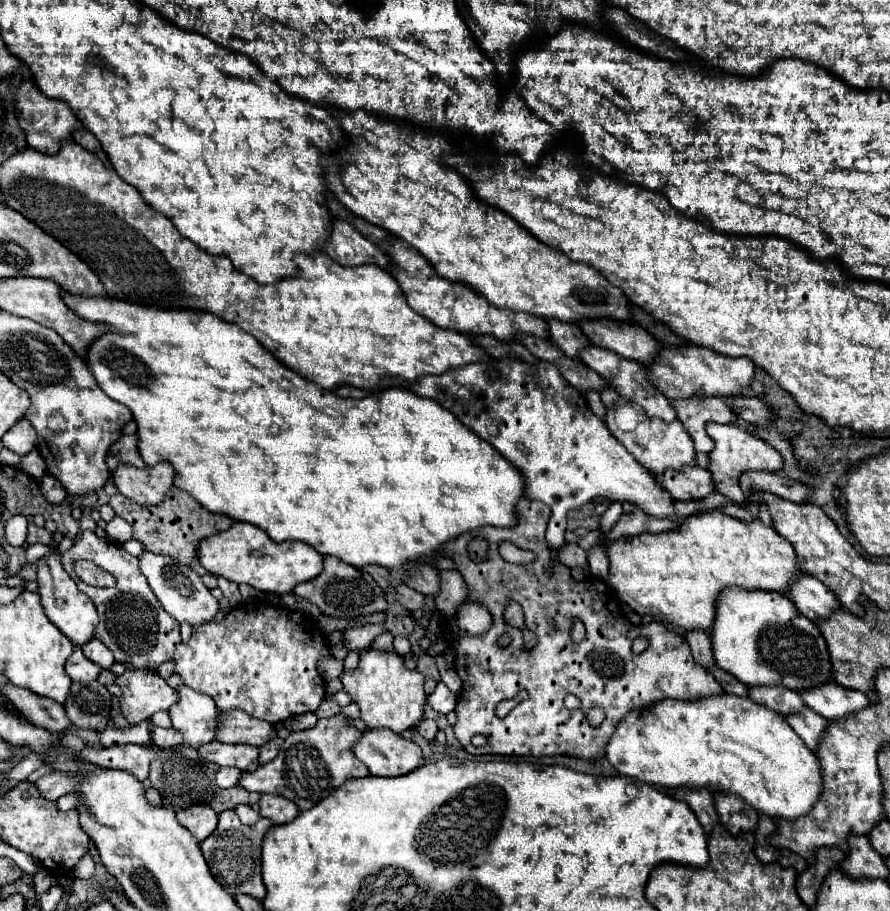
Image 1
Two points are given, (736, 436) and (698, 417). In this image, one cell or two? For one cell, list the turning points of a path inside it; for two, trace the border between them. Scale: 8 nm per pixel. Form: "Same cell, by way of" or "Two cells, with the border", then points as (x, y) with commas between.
Two cells, with the border (708, 454), (713, 449), (713, 441), (706, 433), (706, 425), (708, 423), (714, 422), (722, 425), (740, 423)

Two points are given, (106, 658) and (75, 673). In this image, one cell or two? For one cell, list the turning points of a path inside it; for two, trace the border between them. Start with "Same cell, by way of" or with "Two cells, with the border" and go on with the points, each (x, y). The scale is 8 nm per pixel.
Two cells, with the border (79, 647), (82, 650), (82, 653), (84, 653), (84, 655), (88, 659), (90, 659), (90, 661), (93, 661), (94, 663), (100, 665), (101, 670)

